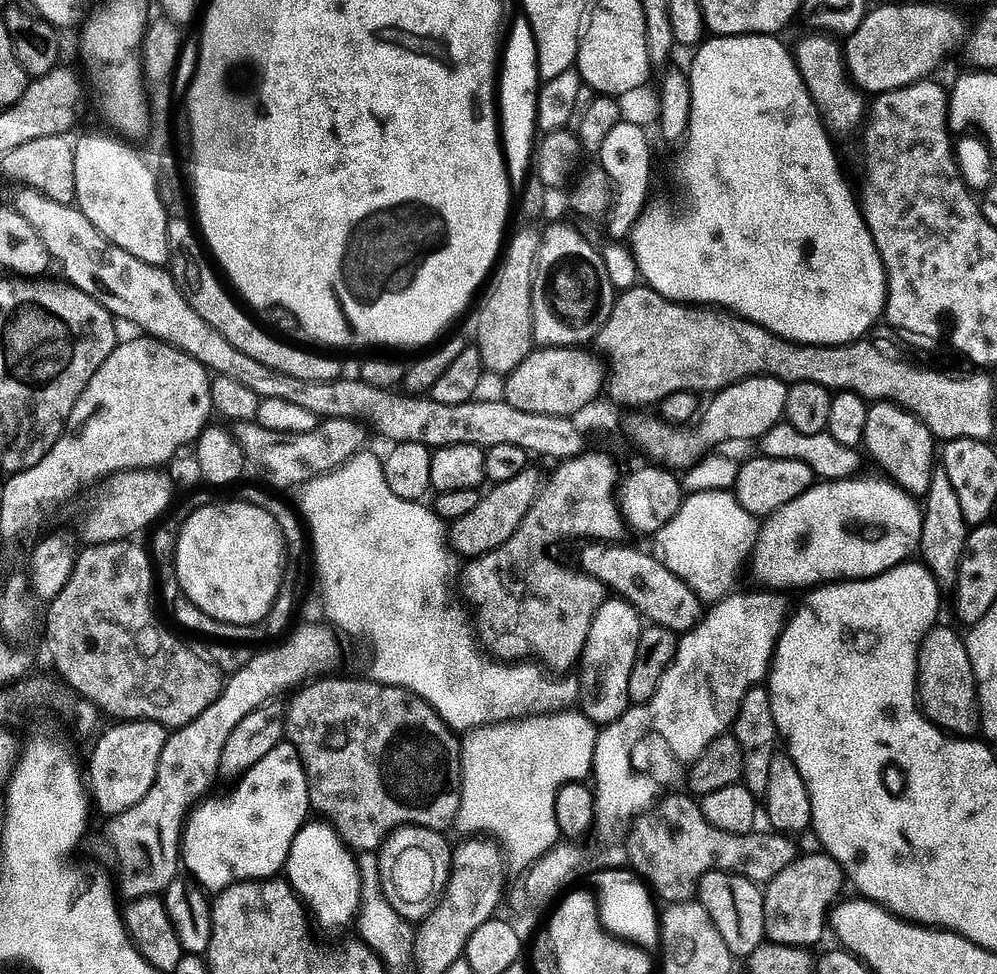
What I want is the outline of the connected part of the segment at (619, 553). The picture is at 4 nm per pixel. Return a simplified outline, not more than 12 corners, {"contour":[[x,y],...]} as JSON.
{"contour":[[588,542],[579,571],[674,634],[706,608],[651,551]]}

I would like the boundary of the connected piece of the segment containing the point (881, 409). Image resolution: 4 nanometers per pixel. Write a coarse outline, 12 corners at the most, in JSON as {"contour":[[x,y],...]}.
{"contour":[[891,400],[868,409],[863,447],[892,483],[927,495],[938,444]]}

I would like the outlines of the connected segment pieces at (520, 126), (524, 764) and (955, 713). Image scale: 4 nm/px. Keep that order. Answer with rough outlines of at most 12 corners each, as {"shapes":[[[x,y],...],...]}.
{"shapes":[[[532,27],[502,48],[498,119],[513,189],[534,164],[542,81]],[[576,710],[472,729],[455,827],[527,873],[561,843],[558,790],[593,775]],[[937,626],[920,645],[918,695],[945,733],[981,731],[965,637]]]}

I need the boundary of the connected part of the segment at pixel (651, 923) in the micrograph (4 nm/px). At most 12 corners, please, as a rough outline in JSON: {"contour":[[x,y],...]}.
{"contour":[[635,871],[596,876],[600,921],[646,952],[661,947],[661,913]]}

